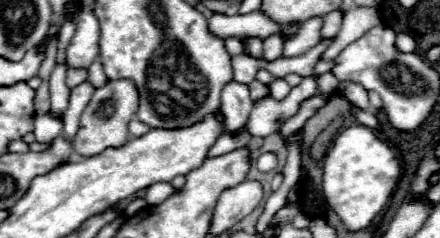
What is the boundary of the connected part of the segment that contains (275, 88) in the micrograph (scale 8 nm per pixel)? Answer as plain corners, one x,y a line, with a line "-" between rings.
276,78
270,84
270,94
276,98
284,98
284,96
288,96
288,92
290,92
290,84
284,78

